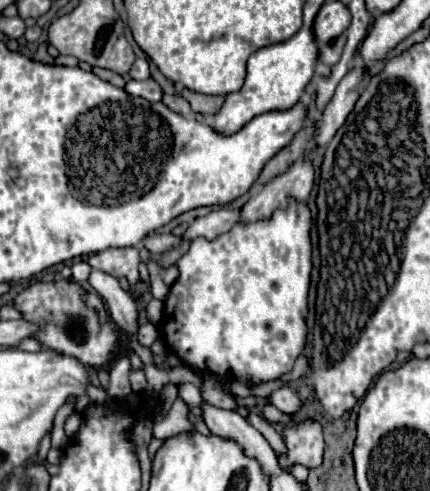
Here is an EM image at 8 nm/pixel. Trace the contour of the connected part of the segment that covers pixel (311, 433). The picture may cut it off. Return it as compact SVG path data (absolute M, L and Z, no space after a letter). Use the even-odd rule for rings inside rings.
M312 418L294 422L282 430L282 440L288 450L286 456L278 456L282 470L288 470L294 464L302 464L306 468L318 468L322 464L324 436L320 422Z

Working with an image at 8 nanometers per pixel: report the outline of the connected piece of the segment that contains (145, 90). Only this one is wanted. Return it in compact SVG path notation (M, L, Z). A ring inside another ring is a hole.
M148 78L148 80L144 80L144 82L128 80L126 86L124 86L124 90L126 90L128 94L140 96L140 98L144 98L144 100L148 100L148 102L160 102L160 100L162 100L162 90L160 90L160 86L158 86L152 78Z

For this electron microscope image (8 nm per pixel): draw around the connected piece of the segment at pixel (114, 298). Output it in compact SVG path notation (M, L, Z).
M92 270L88 282L106 302L108 312L112 320L118 324L118 328L126 336L136 334L138 332L138 306L136 306L136 300L120 288L118 280L114 280L114 276L106 276L104 272Z

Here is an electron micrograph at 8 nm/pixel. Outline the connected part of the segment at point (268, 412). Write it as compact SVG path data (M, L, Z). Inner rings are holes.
M264 404L262 406L262 416L270 422L270 424L278 424L278 422L292 422L292 416L286 416L282 414L276 406L272 404Z

